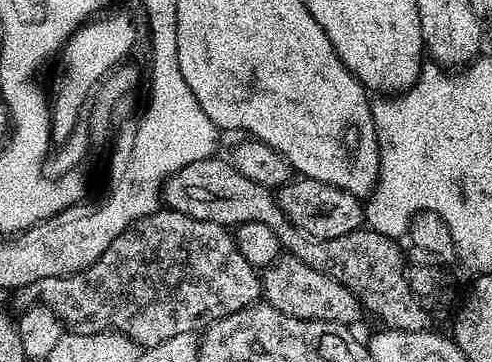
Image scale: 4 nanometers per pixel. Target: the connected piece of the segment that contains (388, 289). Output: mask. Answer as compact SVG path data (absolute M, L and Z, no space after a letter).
M369 227L352 231L348 235L336 235L336 239L323 239L326 242L326 272L324 275L344 283L354 292L363 306L366 305L382 320L381 324L388 329L400 331L420 331L427 328L426 313L415 302L408 287L404 261L404 249L397 240L385 237Z

